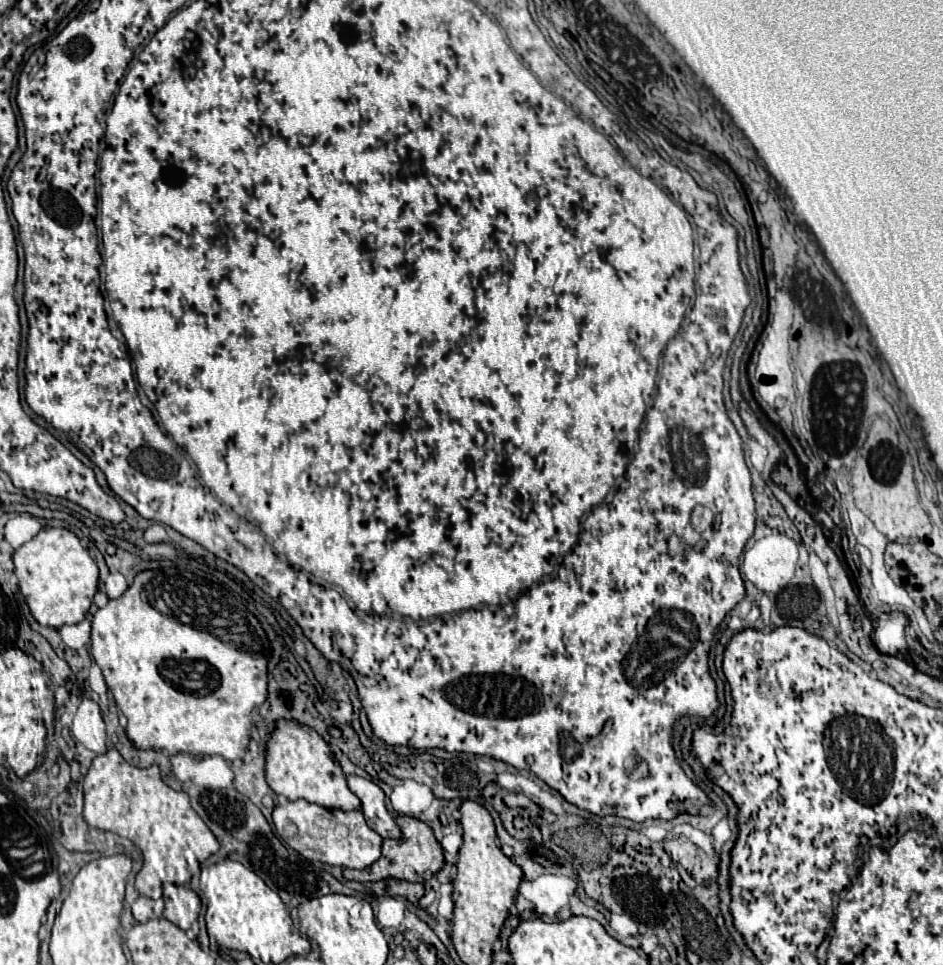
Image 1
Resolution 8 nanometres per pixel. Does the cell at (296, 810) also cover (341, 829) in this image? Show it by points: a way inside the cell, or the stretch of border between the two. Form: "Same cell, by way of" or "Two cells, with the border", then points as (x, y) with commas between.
Same cell, by way of (316, 833)

